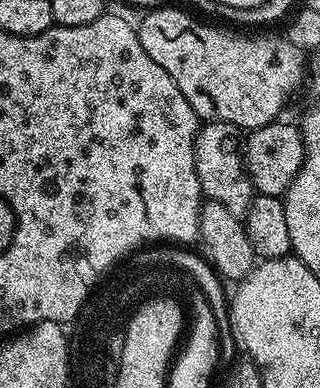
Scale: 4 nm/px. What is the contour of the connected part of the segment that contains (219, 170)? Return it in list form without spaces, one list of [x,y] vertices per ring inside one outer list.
[[[206,121],[199,128],[198,144],[194,147],[194,154],[203,194],[209,200],[228,207],[232,215],[245,218],[248,207],[255,199],[256,190],[250,182],[250,174],[246,172],[243,130],[236,128],[232,123]]]

